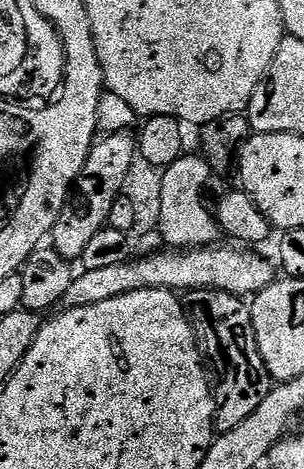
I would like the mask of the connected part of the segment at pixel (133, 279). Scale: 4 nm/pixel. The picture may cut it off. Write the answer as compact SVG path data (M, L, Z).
M219 246L193 247L189 250L163 250L154 252L151 256L142 256L131 259L125 264L107 266L101 270L82 270L75 275L74 281L68 286L68 292L64 294L61 302L63 309L79 308L80 306L92 306L96 302L108 302L108 298L116 298L120 294L128 294L132 290L144 290L145 288L169 288L171 290L193 290L195 288L215 288L221 292L231 292L234 296L250 298L260 290L264 290L273 284L276 279L274 268L262 256L257 256L257 251L247 250L242 246L230 246L234 248L218 248Z

